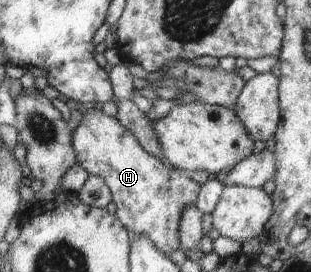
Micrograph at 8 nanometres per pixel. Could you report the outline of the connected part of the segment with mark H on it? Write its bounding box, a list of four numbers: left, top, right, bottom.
[73,110,201,256]

